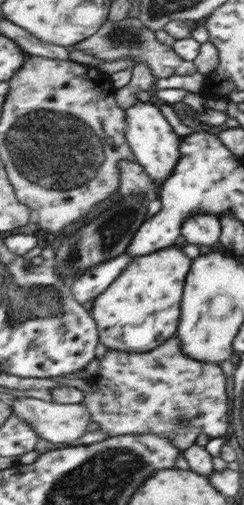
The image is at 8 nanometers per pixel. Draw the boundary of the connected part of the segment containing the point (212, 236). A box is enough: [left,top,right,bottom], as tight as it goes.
[183,213,223,246]

